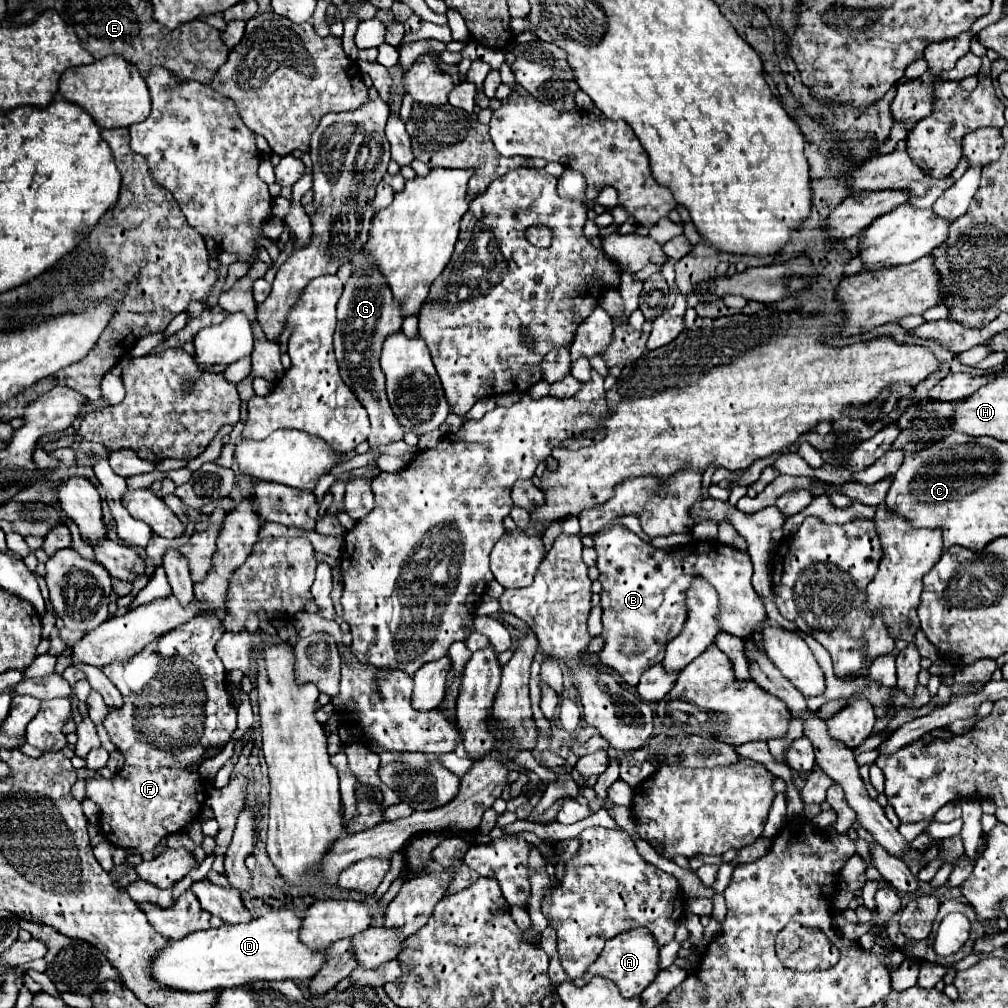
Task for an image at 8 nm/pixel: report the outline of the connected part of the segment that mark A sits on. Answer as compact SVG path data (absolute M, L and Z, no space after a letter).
M634 928L634 930L628 930L628 932L608 940L602 954L598 956L598 960L586 970L586 974L580 980L576 980L576 986L586 984L592 976L604 976L604 978L616 982L616 986L624 998L634 998L634 996L640 996L646 990L646 986L650 986L650 982L654 982L658 970L660 970L658 968L658 946L656 946L652 934L646 928Z

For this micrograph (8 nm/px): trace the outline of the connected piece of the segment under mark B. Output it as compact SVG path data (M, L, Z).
M616 524L612 530L604 534L594 536L596 552L598 552L598 580L602 582L602 592L600 592L600 608L602 608L602 638L604 638L604 648L598 652L600 664L616 670L624 684L636 686L642 672L648 670L654 664L660 664L664 658L666 644L676 638L684 622L688 618L688 608L686 608L686 590L690 588L690 582L694 576L706 578L714 590L718 592L720 598L720 616L718 624L724 632L746 638L752 634L752 628L766 618L766 610L762 600L752 588L752 562L746 552L740 552L736 548L724 546L718 540L696 540L692 546L684 546L678 550L658 550L650 542L642 540L640 536L632 534L626 530L622 524Z

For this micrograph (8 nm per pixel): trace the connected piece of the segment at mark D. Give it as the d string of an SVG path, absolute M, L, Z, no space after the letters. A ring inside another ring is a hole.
M292 910L268 912L248 924L194 932L184 940L170 940L152 962L156 982L182 992L204 992L244 986L254 980L310 980L322 966L326 952L312 952L298 940L300 918Z

